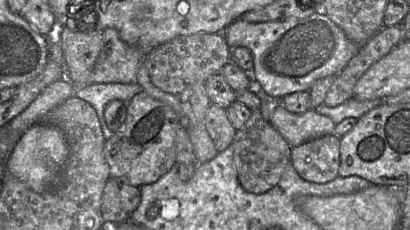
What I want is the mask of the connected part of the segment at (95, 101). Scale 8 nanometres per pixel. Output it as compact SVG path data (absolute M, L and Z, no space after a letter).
M97 83L89 84L84 87L74 86L74 95L89 103L95 110L105 140L111 138L114 132L108 127L104 119L104 109L112 100L130 101L136 94L143 89L139 83Z

